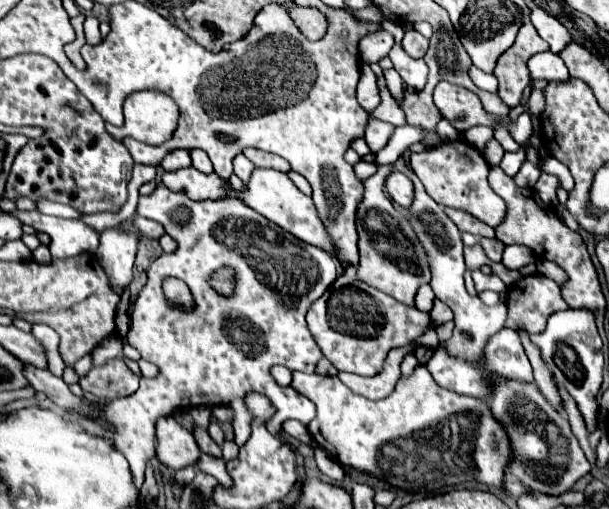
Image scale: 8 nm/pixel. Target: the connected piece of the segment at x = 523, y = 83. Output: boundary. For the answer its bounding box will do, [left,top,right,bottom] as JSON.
[493,23,547,107]

